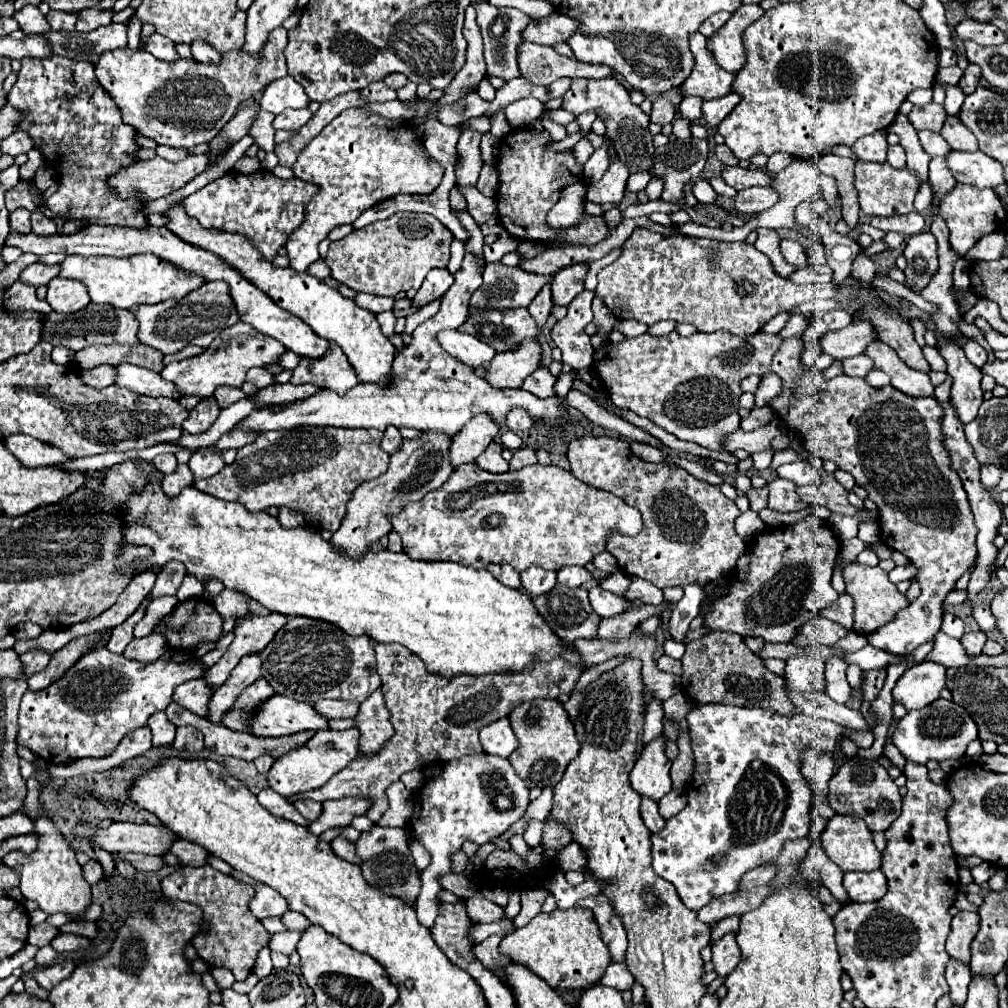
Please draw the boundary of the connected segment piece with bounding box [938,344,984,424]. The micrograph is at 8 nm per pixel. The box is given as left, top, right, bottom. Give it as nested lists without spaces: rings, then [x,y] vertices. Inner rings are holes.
[[[944,344],[938,348],[942,358],[948,364],[948,374],[952,376],[952,392],[950,392],[950,404],[962,424],[970,422],[976,418],[980,404],[984,402],[982,398],[982,372],[970,364],[962,352],[960,346],[956,344]]]

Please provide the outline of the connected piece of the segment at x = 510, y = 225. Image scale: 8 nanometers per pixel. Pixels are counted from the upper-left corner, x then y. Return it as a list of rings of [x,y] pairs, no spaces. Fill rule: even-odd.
[[[518,128],[512,130],[508,136],[504,136],[498,144],[500,150],[500,188],[498,188],[498,216],[502,226],[520,240],[540,240],[546,246],[552,246],[558,242],[558,238],[566,240],[564,244],[596,244],[600,242],[600,238],[606,236],[608,226],[600,220],[600,218],[588,218],[586,222],[582,222],[576,228],[570,228],[568,234],[566,232],[554,232],[550,226],[546,226],[546,214],[550,212],[550,208],[558,202],[558,194],[564,186],[574,184],[574,182],[582,182],[582,166],[576,162],[576,158],[572,156],[572,152],[548,152],[544,150],[544,144],[550,142],[546,132],[540,134],[532,134],[532,130],[528,128]]]

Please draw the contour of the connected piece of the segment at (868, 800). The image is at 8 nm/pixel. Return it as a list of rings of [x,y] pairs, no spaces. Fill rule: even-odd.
[[[852,758],[844,762],[838,772],[828,782],[828,802],[836,814],[852,814],[866,822],[872,832],[884,832],[900,816],[902,796],[898,794],[896,782],[888,776],[888,770],[882,768],[876,760]]]

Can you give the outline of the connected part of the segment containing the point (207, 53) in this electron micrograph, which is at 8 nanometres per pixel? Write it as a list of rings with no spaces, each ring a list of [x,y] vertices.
[[[196,40],[192,42],[192,56],[196,62],[202,62],[202,64],[220,64],[220,54],[210,46],[206,44],[204,40]]]

